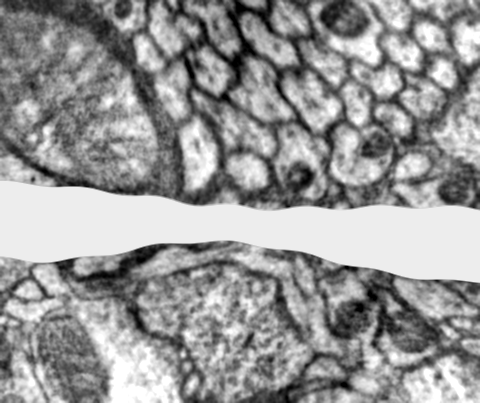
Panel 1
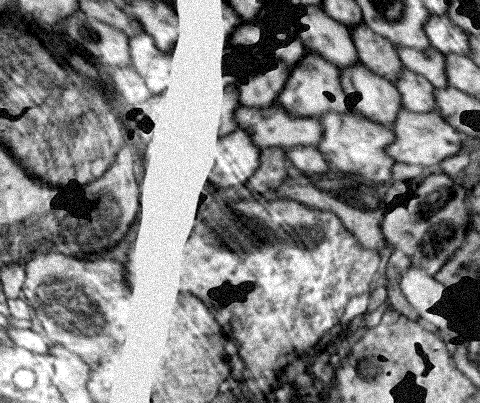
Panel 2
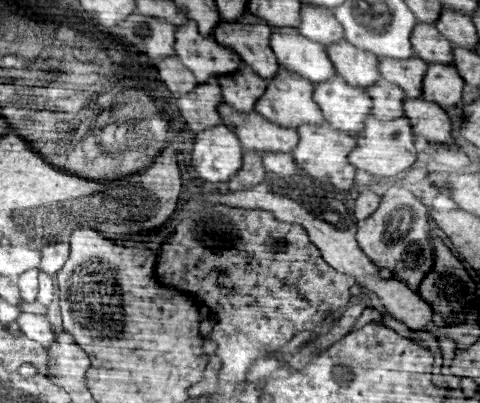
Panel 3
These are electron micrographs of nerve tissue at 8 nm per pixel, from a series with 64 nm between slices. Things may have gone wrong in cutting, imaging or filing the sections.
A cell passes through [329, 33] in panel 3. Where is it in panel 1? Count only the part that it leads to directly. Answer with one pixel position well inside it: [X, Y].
[287, 20]

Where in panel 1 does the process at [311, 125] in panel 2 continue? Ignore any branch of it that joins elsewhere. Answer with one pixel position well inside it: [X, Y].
[231, 128]

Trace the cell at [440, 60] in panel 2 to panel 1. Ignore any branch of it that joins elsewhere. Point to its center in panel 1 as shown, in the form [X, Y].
[384, 83]

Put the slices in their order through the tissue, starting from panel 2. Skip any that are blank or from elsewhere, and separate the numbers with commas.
2, 3, 1

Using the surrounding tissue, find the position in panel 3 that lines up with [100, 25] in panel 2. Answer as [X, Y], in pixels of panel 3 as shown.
[154, 25]

